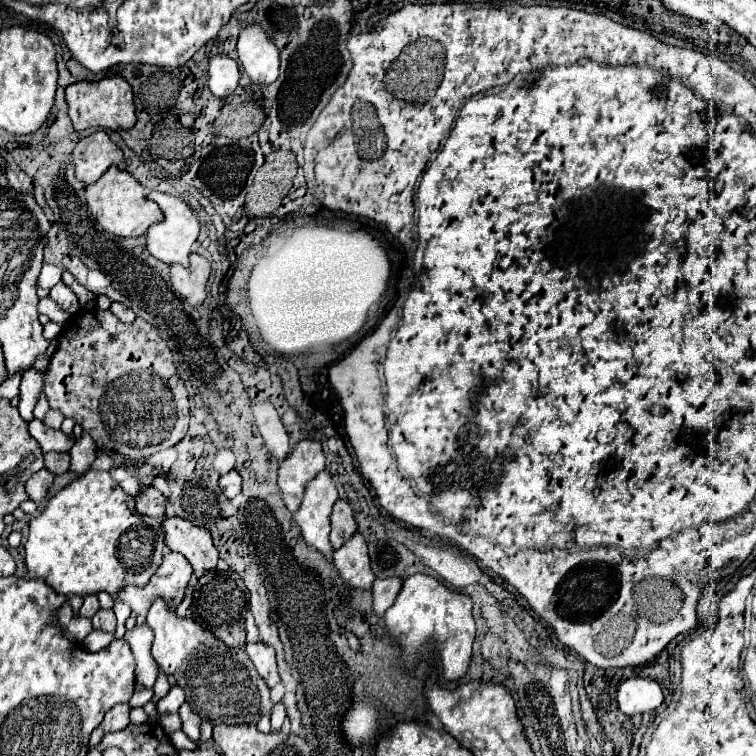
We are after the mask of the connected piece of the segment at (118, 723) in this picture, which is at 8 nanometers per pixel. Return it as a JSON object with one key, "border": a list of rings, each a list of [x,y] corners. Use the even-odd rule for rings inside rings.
{"border":[[[117,704],[115,708],[111,708],[111,710],[105,714],[103,722],[93,730],[91,740],[89,740],[89,746],[95,748],[105,734],[109,734],[109,732],[119,732],[119,730],[127,728],[127,724],[129,724],[129,710],[131,710],[129,704]]]}

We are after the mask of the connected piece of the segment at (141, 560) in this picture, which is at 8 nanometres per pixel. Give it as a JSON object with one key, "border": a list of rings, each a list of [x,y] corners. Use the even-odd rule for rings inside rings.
{"border":[[[89,468],[83,476],[75,478],[71,484],[67,484],[65,488],[61,488],[61,490],[47,502],[47,506],[41,510],[39,516],[33,516],[33,518],[31,518],[31,522],[29,522],[29,540],[27,540],[27,544],[25,544],[25,562],[27,562],[29,576],[45,580],[45,582],[47,582],[55,592],[59,592],[59,594],[65,594],[65,596],[71,596],[71,594],[89,596],[89,594],[97,594],[97,592],[105,590],[107,594],[115,596],[115,594],[119,594],[119,590],[123,590],[123,586],[127,586],[127,584],[145,586],[145,584],[151,580],[151,576],[155,574],[155,570],[159,568],[161,558],[163,558],[163,552],[165,552],[165,536],[163,536],[161,520],[155,520],[155,518],[149,518],[149,516],[141,516],[141,514],[135,510],[135,500],[121,490],[121,486],[111,478],[111,474],[109,474],[107,470],[91,470],[91,468]]]}

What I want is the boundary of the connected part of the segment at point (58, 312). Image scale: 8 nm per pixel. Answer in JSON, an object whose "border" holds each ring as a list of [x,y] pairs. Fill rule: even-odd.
{"border":[[[51,298],[39,300],[39,314],[45,314],[49,320],[53,320],[53,322],[57,322],[61,326],[69,320],[69,314],[65,310],[61,310],[59,304],[55,304]]]}

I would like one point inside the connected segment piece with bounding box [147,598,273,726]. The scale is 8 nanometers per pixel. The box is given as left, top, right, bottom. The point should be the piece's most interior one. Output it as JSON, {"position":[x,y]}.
{"position":[221,685]}

